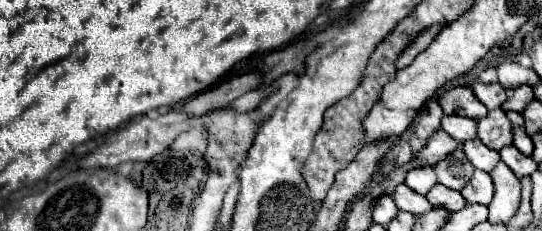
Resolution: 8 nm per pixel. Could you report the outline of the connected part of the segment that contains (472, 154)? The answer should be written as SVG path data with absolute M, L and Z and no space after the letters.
M478 138L464 142L462 150L464 150L466 158L472 162L472 166L478 170L484 170L484 172L490 172L500 162L500 154L496 150L486 148Z

